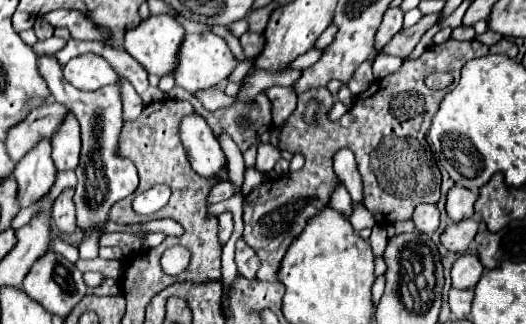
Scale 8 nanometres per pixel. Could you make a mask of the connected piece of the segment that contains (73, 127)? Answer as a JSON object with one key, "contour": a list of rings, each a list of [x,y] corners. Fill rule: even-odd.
{"contour":[[[73,112],[65,116],[61,128],[51,136],[51,146],[53,146],[53,162],[57,170],[73,170],[77,166],[81,136],[79,136],[79,122],[73,116]]]}

